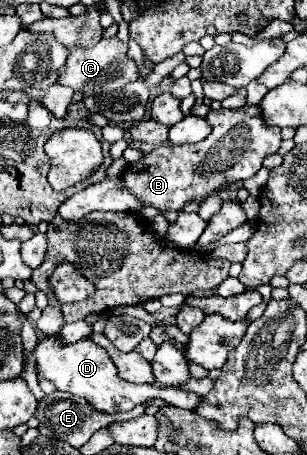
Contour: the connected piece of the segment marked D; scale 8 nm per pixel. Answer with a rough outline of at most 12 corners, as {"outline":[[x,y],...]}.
{"outline":[[42,336],[36,374],[100,412],[160,398],[186,410],[196,392],[122,380],[90,338]]}

